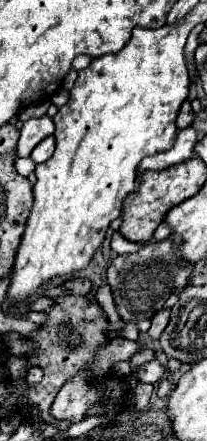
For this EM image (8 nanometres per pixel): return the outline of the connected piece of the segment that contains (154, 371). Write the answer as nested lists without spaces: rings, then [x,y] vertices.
[[[151,360],[151,362],[147,362],[147,364],[143,364],[139,368],[137,380],[149,382],[149,384],[157,384],[157,382],[161,382],[163,374],[165,374],[165,366],[161,362],[157,362],[157,360]]]

